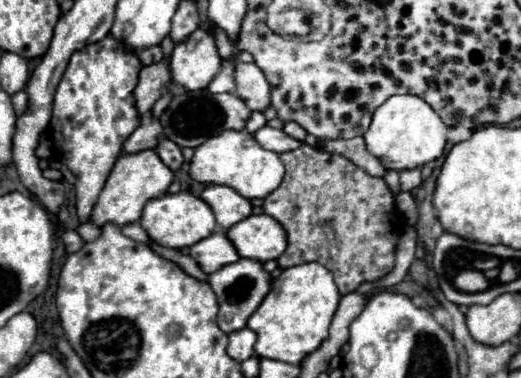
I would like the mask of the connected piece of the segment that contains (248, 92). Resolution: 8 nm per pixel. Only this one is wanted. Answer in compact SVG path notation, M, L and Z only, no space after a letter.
M236 64L236 96L242 98L250 110L264 112L270 106L270 82L256 64Z

